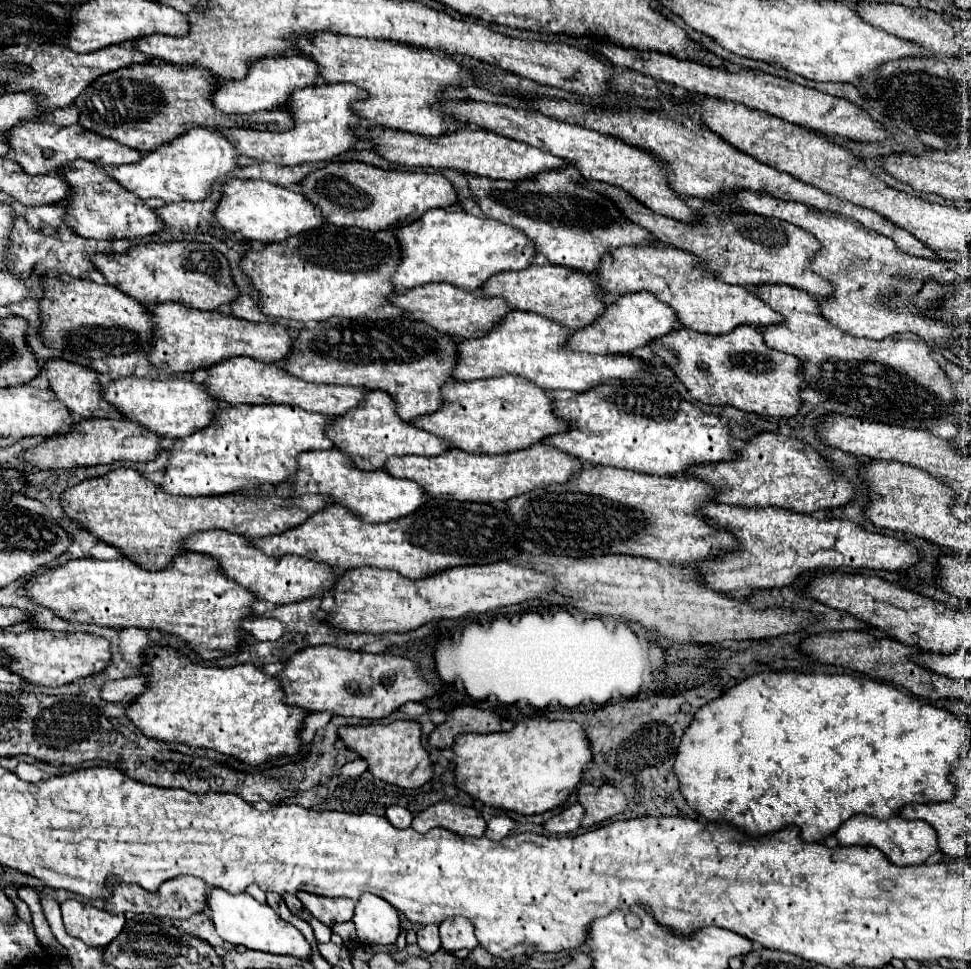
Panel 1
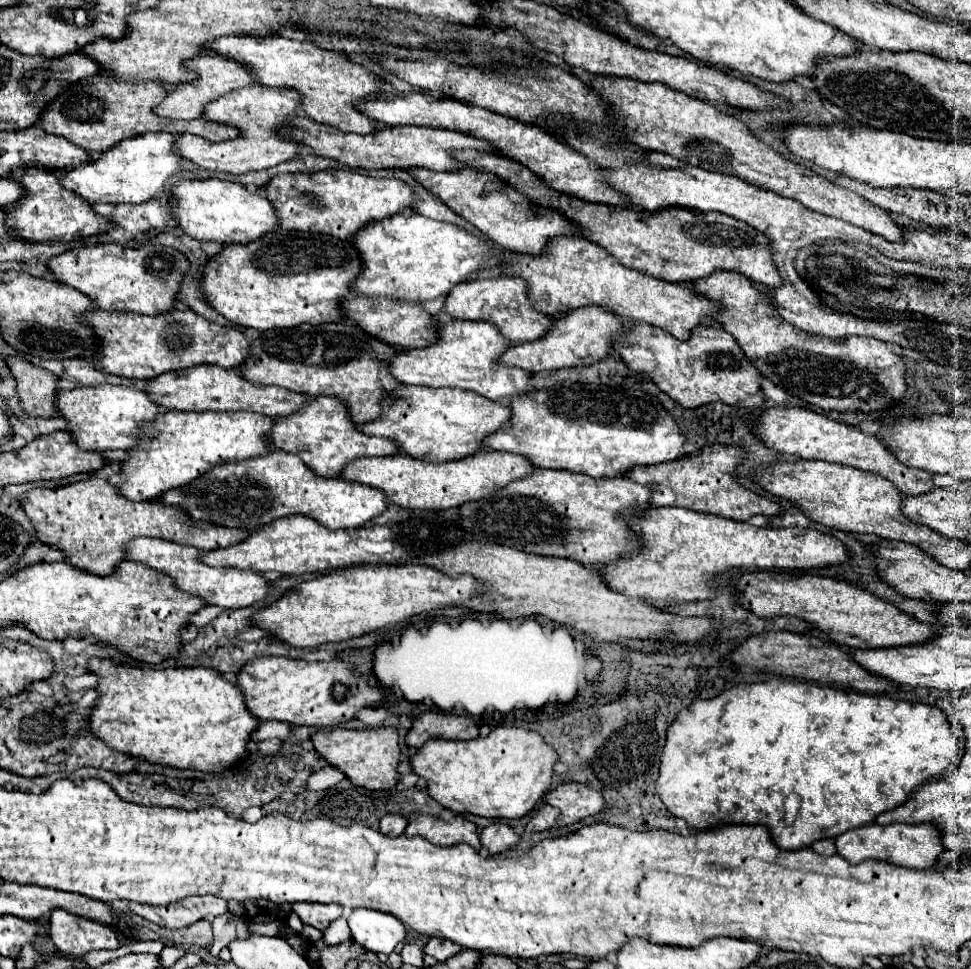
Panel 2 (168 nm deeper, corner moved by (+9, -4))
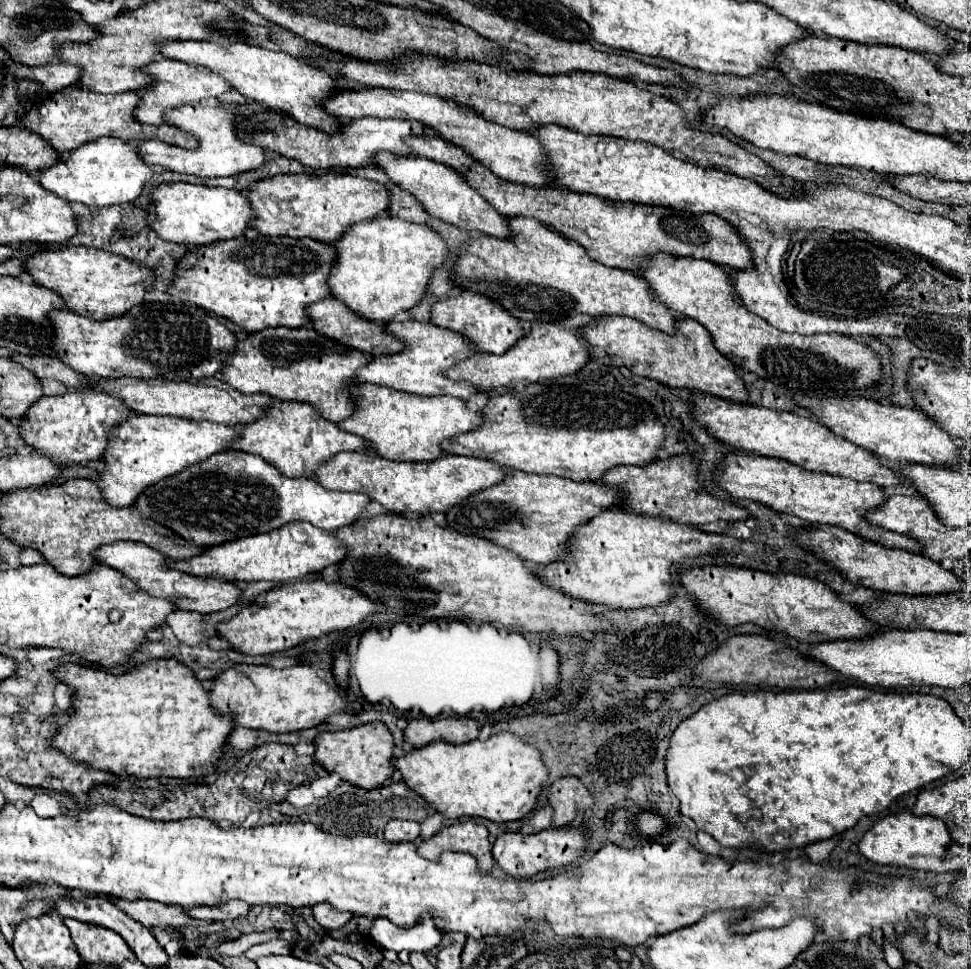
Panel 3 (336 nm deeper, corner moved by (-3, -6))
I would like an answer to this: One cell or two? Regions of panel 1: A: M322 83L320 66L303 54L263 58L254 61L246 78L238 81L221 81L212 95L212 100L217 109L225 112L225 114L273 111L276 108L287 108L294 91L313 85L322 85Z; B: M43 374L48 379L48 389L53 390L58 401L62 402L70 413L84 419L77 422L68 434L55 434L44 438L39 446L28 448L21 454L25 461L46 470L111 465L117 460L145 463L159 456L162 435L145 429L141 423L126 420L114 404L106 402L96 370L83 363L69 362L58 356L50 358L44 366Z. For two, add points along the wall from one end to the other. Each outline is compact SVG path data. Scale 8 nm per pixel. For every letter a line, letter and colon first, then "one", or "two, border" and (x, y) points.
A: one
B: two, border (121, 417), (102, 418), (84, 419)

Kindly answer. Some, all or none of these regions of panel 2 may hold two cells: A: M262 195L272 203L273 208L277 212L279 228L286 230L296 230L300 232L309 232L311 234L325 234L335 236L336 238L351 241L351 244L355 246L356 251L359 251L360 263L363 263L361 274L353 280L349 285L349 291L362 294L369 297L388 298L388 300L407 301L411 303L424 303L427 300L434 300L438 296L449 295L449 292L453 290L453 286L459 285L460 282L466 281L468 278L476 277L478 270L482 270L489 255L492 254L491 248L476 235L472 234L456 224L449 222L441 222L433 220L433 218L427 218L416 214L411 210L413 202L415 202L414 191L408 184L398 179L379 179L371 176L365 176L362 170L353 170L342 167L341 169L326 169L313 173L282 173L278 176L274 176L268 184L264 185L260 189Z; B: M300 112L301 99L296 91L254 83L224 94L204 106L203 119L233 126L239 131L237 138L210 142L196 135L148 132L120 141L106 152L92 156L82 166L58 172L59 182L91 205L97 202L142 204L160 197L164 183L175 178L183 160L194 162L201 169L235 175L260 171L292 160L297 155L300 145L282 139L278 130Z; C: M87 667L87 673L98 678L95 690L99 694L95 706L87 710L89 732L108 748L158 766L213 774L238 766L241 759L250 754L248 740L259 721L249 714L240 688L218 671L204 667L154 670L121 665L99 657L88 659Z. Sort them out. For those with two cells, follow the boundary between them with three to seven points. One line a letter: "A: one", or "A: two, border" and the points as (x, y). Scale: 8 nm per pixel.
A: two, border (410, 209), (406, 208), (381, 220), (373, 221), (365, 225), (349, 239)
B: two, border (175, 135), (172, 148), (183, 159)
C: one

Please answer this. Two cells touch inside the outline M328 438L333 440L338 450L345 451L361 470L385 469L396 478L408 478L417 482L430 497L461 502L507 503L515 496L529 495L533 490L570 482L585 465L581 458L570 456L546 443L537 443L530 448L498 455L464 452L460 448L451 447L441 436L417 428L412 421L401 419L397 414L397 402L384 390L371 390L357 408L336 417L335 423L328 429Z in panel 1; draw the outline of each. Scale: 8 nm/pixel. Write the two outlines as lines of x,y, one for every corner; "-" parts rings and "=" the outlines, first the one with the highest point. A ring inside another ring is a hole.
371,390
357,408
336,417
335,423
328,429
328,438
333,440
338,450
345,451
345,454
353,459
357,468
367,471
384,469
388,458
393,456
439,456
451,449
449,442
441,436
417,428
412,421
401,419
397,414
397,402
384,390
=
537,443
530,448
498,455
473,454
451,447
439,456
393,456
388,458
384,469
396,478
417,482
430,497
461,502
507,503
515,496
570,482
584,465
581,458
563,453
550,444

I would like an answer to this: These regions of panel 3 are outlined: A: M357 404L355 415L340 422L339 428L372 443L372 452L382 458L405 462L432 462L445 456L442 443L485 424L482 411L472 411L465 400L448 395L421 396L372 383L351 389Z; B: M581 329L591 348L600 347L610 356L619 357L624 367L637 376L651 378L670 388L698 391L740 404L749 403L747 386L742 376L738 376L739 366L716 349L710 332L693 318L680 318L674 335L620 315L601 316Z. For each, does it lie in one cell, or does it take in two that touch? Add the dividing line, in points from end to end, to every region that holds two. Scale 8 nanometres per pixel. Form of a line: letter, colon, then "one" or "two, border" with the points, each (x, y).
A: one
B: one

